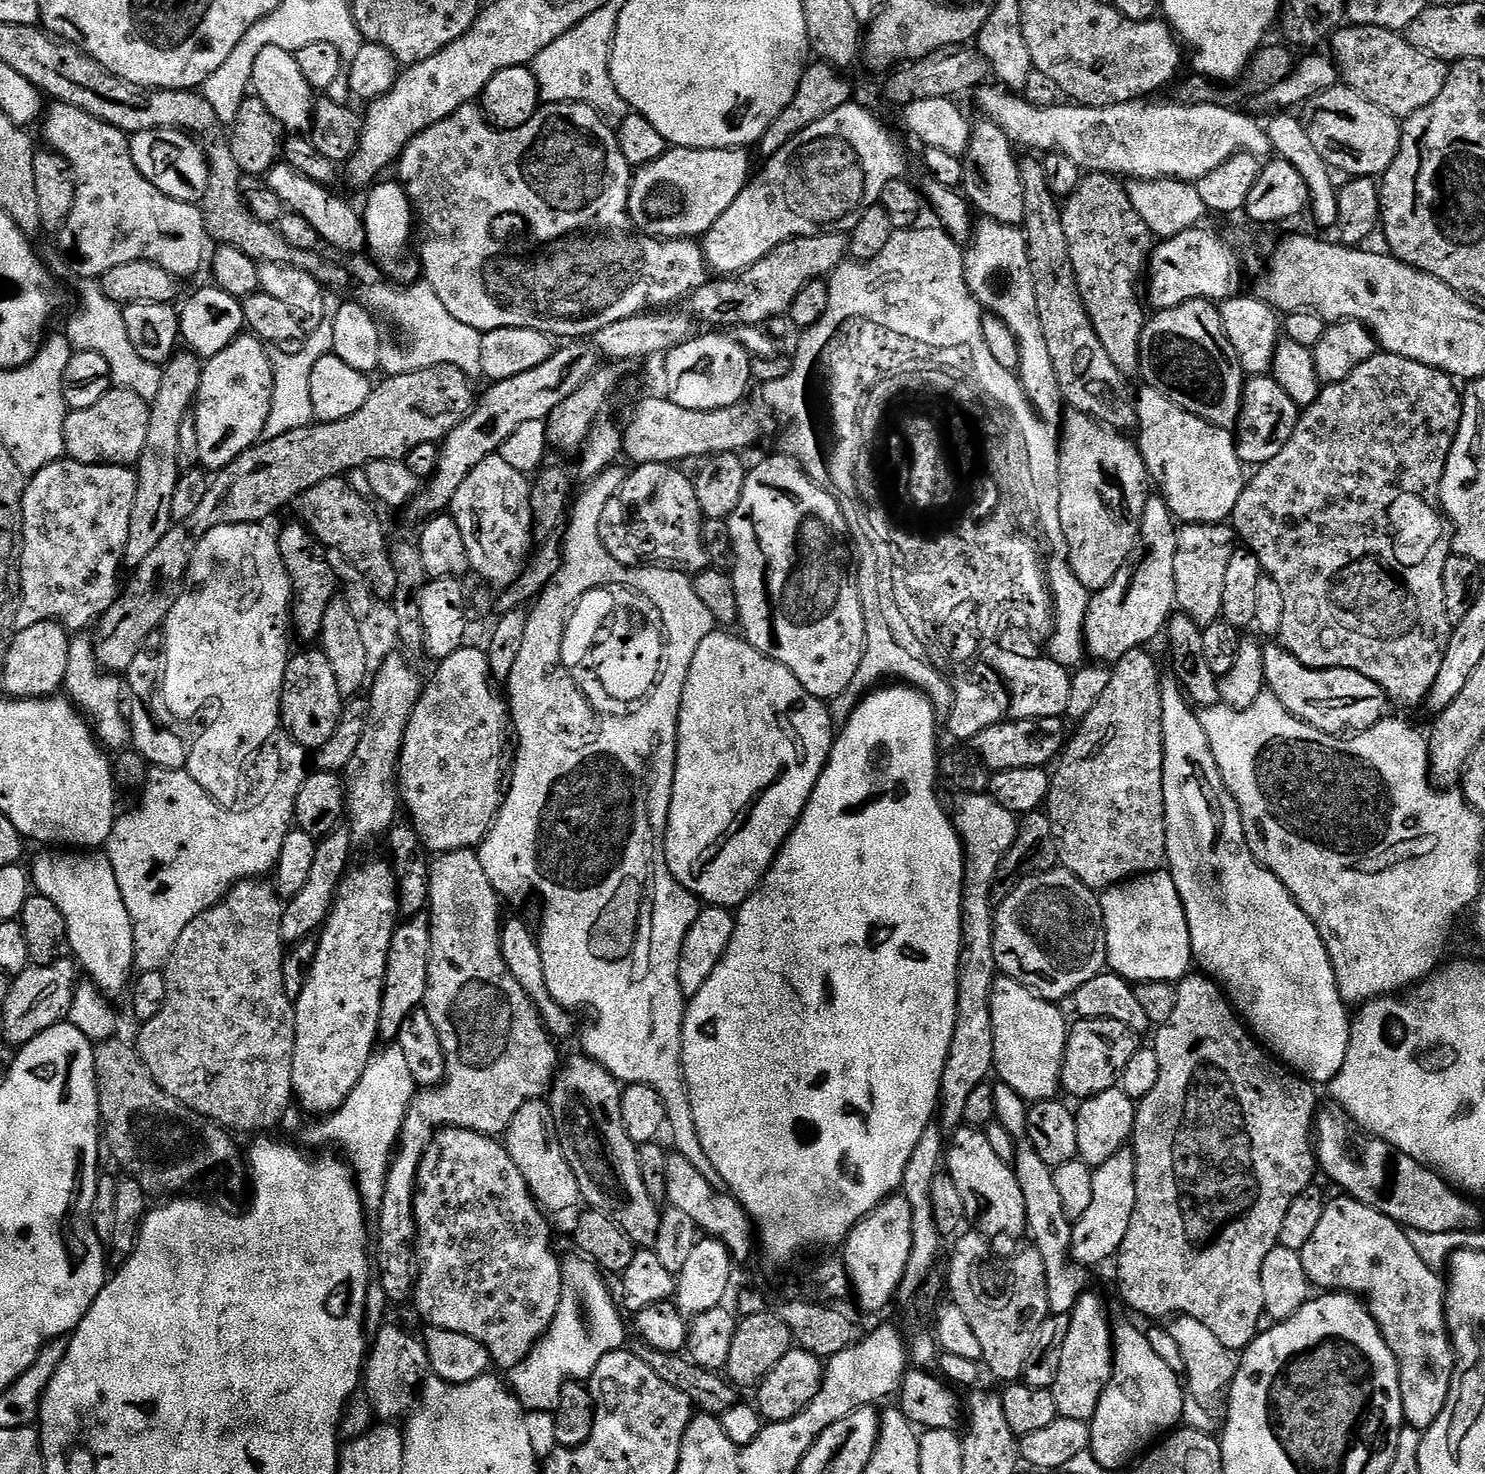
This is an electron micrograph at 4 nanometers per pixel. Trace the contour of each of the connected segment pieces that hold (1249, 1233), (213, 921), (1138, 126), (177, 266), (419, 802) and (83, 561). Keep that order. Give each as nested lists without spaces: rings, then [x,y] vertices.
[[[1189,974],[1176,984],[1176,993],[1178,1002],[1174,1006],[1174,1014],[1170,1014],[1170,1022],[1155,1029],[1158,1083],[1136,1105],[1130,1141],[1130,1150],[1136,1155],[1134,1218],[1130,1218],[1130,1230],[1126,1230],[1126,1238],[1114,1257],[1116,1276],[1120,1279],[1121,1298],[1134,1311],[1149,1316],[1152,1322],[1163,1321],[1160,1320],[1163,1316],[1198,1318],[1202,1326],[1207,1326],[1218,1337],[1222,1346],[1230,1350],[1243,1350],[1252,1345],[1262,1328],[1260,1319],[1263,1321],[1266,1316],[1262,1302],[1262,1262],[1266,1262],[1266,1254],[1270,1254],[1270,1250],[1280,1243],[1282,1221],[1286,1219],[1286,1210],[1290,1210],[1290,1202],[1294,1202],[1294,1198],[1298,1198],[1302,1190],[1313,1187],[1315,1180],[1312,1179],[1316,1172],[1318,1176],[1318,1159],[1314,1147],[1314,1125],[1318,1115],[1317,1089],[1303,1076],[1289,1070],[1265,1051],[1260,1041],[1248,1031],[1225,996],[1224,989],[1215,980],[1203,974]]]
[[[260,878],[250,880],[239,880],[237,884],[233,884],[232,888],[220,903],[216,904],[210,910],[206,910],[202,914],[198,914],[198,918],[194,918],[194,922],[190,922],[190,926],[186,926],[186,930],[182,930],[182,938],[178,938],[178,942],[174,946],[171,958],[168,959],[166,967],[163,969],[164,981],[166,982],[166,1002],[162,1006],[162,1010],[152,1020],[143,1021],[140,1037],[134,1040],[135,1047],[138,1049],[142,1062],[146,1066],[146,1070],[154,1078],[154,1082],[162,1090],[166,1090],[166,1094],[170,1094],[170,1098],[174,1098],[178,1103],[183,1104],[189,1112],[196,1112],[199,1116],[206,1117],[207,1120],[215,1120],[217,1124],[225,1129],[231,1130],[233,1133],[239,1132],[260,1132],[256,1134],[264,1134],[267,1128],[272,1128],[284,1116],[284,1111],[288,1108],[288,1103],[293,1103],[292,1095],[292,1055],[294,1054],[294,1038],[296,1037],[296,1013],[294,1011],[293,997],[289,996],[287,990],[284,989],[284,958],[286,955],[286,944],[280,934],[280,913],[282,911],[282,901],[276,894],[275,887],[271,883],[263,884],[265,881]]]
[[[981,86],[975,89],[974,97],[976,96],[976,104],[980,107],[980,116],[985,120],[992,120],[998,126],[998,130],[1002,130],[1002,134],[1006,134],[1006,138],[1011,140],[1013,145],[1024,148],[1037,148],[1040,154],[1047,154],[1050,152],[1060,152],[1066,158],[1070,158],[1070,162],[1074,162],[1085,173],[1091,174],[1093,172],[1102,172],[1113,178],[1131,178],[1132,180],[1186,180],[1195,182],[1203,178],[1210,170],[1220,166],[1226,158],[1230,158],[1235,152],[1245,152],[1246,154],[1258,156],[1261,158],[1268,158],[1273,155],[1274,149],[1270,138],[1268,137],[1265,125],[1259,124],[1256,120],[1251,120],[1248,116],[1243,116],[1240,112],[1235,112],[1232,108],[1223,108],[1220,102],[1213,102],[1210,104],[1177,104],[1169,102],[1169,104],[1148,104],[1152,102],[1145,102],[1143,99],[1131,100],[1125,104],[1111,104],[1110,106],[1102,106],[1101,108],[1086,108],[1083,104],[1075,102],[1057,102],[1051,104],[1049,108],[1039,108],[1024,99],[1023,95],[1011,94],[1009,91],[1003,90],[998,86]]]
[[[59,102],[53,103],[43,113],[43,124],[44,140],[48,143],[45,145],[65,160],[76,186],[74,206],[62,229],[64,237],[60,240],[64,260],[68,263],[69,270],[73,272],[73,277],[81,280],[96,280],[104,276],[106,270],[114,270],[114,266],[139,260],[156,264],[169,275],[177,278],[192,276],[199,270],[200,263],[203,260],[205,263],[206,260],[203,211],[195,203],[170,199],[150,182],[146,182],[146,178],[142,178],[142,174],[134,166],[128,149],[129,137],[125,133],[86,114],[86,110],[78,106]]]
[[[483,647],[460,648],[446,660],[439,661],[437,668],[440,669],[429,680],[427,677],[414,706],[414,714],[410,714],[398,767],[399,803],[403,811],[404,808],[408,811],[407,819],[421,845],[432,854],[475,849],[488,837],[502,803],[500,739],[510,716],[505,697],[494,690],[488,672],[488,654]]]
[[[65,458],[55,460],[50,466],[31,473],[30,479],[24,485],[24,497],[20,503],[20,587],[18,603],[14,608],[14,624],[17,629],[52,620],[69,633],[76,634],[87,629],[88,623],[91,625],[103,616],[105,610],[115,602],[118,595],[116,579],[120,576],[120,570],[122,571],[121,556],[123,547],[126,546],[135,488],[135,471],[122,465],[88,465]]]

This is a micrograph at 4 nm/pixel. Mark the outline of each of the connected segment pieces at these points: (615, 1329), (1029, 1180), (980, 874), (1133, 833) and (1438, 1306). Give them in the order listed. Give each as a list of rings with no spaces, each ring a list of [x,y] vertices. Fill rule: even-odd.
[[[575,1255],[562,1264],[566,1287],[554,1322],[548,1327],[547,1334],[532,1347],[532,1353],[510,1372],[511,1391],[525,1413],[553,1411],[558,1406],[564,1384],[591,1381],[598,1362],[602,1362],[606,1354],[619,1352],[625,1347],[621,1309],[618,1304],[616,1309],[604,1285],[601,1269],[583,1255]]]
[[[997,1083],[996,1120],[1006,1126],[1006,1130],[1016,1139],[1016,1177],[1018,1186],[1022,1186],[1022,1198],[1026,1198],[1026,1236],[1031,1247],[1042,1254],[1046,1274],[1048,1275],[1048,1311],[1052,1314],[1068,1314],[1078,1302],[1078,1298],[1089,1291],[1088,1276],[1083,1267],[1070,1262],[1072,1250],[1073,1221],[1066,1218],[1062,1210],[1058,1189],[1054,1186],[1054,1169],[1042,1158],[1038,1158],[1038,1150],[1026,1139],[1028,1134],[1029,1105],[1010,1086]]]
[[[964,792],[956,800],[956,805],[950,808],[950,819],[954,830],[960,836],[960,844],[964,848],[964,885],[962,886],[962,914],[964,921],[962,922],[962,934],[960,935],[960,965],[958,966],[958,1006],[956,1007],[956,1021],[954,1022],[954,1034],[950,1038],[950,1050],[946,1054],[946,1066],[942,1070],[942,1078],[940,1079],[940,1102],[938,1105],[938,1124],[945,1133],[951,1134],[957,1128],[964,1124],[964,1115],[966,1114],[966,1102],[970,1098],[973,1090],[978,1090],[980,1084],[985,1083],[993,1075],[994,1069],[994,1026],[990,1018],[990,994],[992,993],[992,984],[998,978],[998,969],[996,967],[996,959],[994,958],[994,900],[992,904],[992,887],[998,884],[996,875],[1002,866],[1002,858],[1006,858],[1006,850],[1010,850],[1010,846],[1016,841],[1016,833],[1018,831],[1018,818],[1010,810],[1005,810],[1002,806],[998,806],[998,802],[994,802],[994,798],[989,796],[987,792],[982,794],[970,794]]]
[[[1139,648],[1124,654],[1116,661],[1110,674],[1110,683],[1106,685],[1106,691],[1102,698],[1086,714],[1086,718],[1079,721],[1076,733],[1071,733],[1070,739],[1065,743],[1063,752],[1055,761],[1054,769],[1048,785],[1048,799],[1046,801],[1046,815],[1050,826],[1054,830],[1054,842],[1058,846],[1058,864],[1078,882],[1082,882],[1087,888],[1103,890],[1112,888],[1116,884],[1123,884],[1125,880],[1133,876],[1142,876],[1146,872],[1155,872],[1165,863],[1168,851],[1166,850],[1166,830],[1164,829],[1164,743],[1162,742],[1162,716],[1160,714],[1160,677],[1158,678],[1153,658],[1146,653],[1145,649]]]
[[[1347,1194],[1337,1195],[1337,1200],[1334,1198],[1328,1200],[1328,1205],[1326,1206],[1326,1210],[1322,1210],[1322,1218],[1318,1222],[1318,1226],[1314,1229],[1314,1234],[1311,1235],[1310,1239],[1306,1242],[1306,1246],[1302,1246],[1302,1250],[1299,1252],[1300,1257],[1302,1258],[1302,1266],[1306,1270],[1306,1274],[1308,1275],[1308,1283],[1309,1285],[1315,1286],[1316,1284],[1320,1287],[1320,1290],[1331,1290],[1333,1292],[1346,1292],[1349,1294],[1355,1294],[1361,1297],[1367,1307],[1368,1313],[1374,1318],[1374,1322],[1378,1326],[1378,1330],[1382,1334],[1382,1338],[1386,1338],[1386,1346],[1390,1346],[1390,1350],[1394,1354],[1394,1358],[1398,1362],[1398,1370],[1400,1371],[1400,1389],[1402,1390],[1402,1410],[1404,1411],[1404,1422],[1407,1427],[1410,1428],[1418,1428],[1421,1430],[1427,1430],[1430,1426],[1434,1426],[1434,1422],[1438,1422],[1438,1414],[1442,1414],[1442,1410],[1446,1406],[1446,1402],[1448,1401],[1448,1395],[1450,1394],[1450,1386],[1452,1385],[1452,1376],[1456,1373],[1456,1353],[1454,1351],[1454,1345],[1452,1343],[1452,1333],[1448,1330],[1448,1309],[1446,1307],[1446,1284],[1442,1279],[1440,1280],[1441,1273],[1437,1271],[1437,1269],[1430,1267],[1426,1262],[1422,1262],[1422,1254],[1418,1254],[1418,1250],[1414,1250],[1414,1246],[1410,1242],[1410,1238],[1408,1237],[1408,1232],[1405,1229],[1401,1228],[1398,1222],[1394,1222],[1390,1218],[1386,1218],[1386,1214],[1382,1214],[1378,1210],[1374,1210],[1370,1206],[1366,1206],[1362,1202],[1358,1202],[1353,1198],[1353,1196],[1349,1196]]]

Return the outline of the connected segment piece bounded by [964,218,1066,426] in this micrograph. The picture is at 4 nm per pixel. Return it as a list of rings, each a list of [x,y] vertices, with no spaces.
[[[980,218],[975,221],[968,246],[964,252],[964,278],[970,294],[985,313],[998,317],[1009,328],[1020,351],[1018,375],[1024,393],[1044,423],[1059,425],[1066,406],[1054,374],[1054,362],[1050,362],[1050,350],[1046,350],[1046,338],[1042,338],[1038,298],[1034,298],[1034,278],[1030,274],[1030,258],[1023,231]]]

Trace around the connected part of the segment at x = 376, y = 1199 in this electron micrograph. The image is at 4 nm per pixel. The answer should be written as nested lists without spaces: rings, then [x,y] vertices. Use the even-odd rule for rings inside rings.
[[[399,1046],[382,1048],[373,1055],[362,1078],[358,1078],[358,1086],[350,1090],[350,1098],[346,1098],[344,1105],[332,1115],[323,1117],[322,1122],[313,1123],[316,1124],[313,1128],[304,1128],[300,1132],[301,1138],[308,1144],[317,1140],[320,1144],[337,1144],[341,1148],[339,1151],[346,1157],[352,1169],[356,1188],[360,1191],[360,1200],[364,1203],[365,1213],[368,1214],[380,1211],[388,1165],[392,1163],[402,1122],[408,1113],[412,1097],[418,1091],[406,1056],[402,1054]]]

